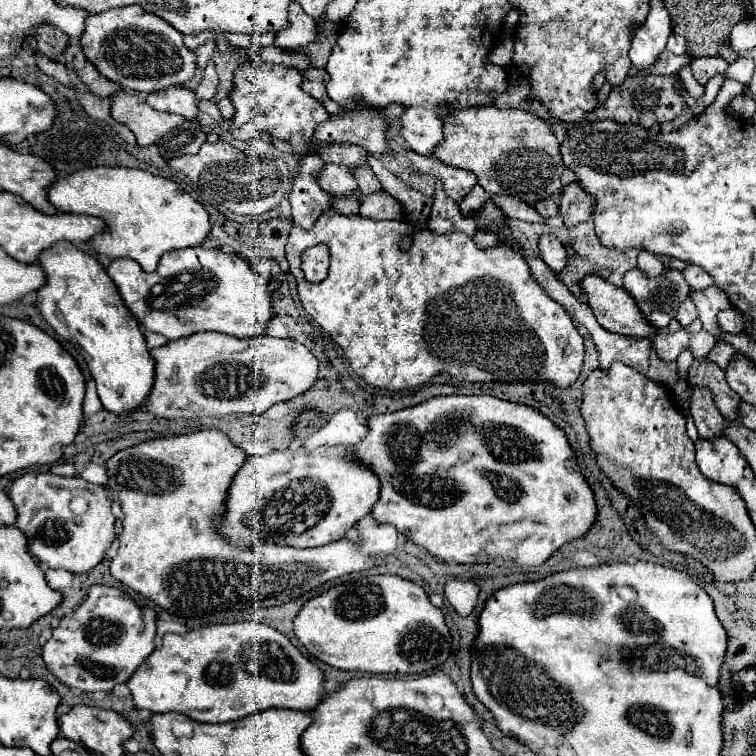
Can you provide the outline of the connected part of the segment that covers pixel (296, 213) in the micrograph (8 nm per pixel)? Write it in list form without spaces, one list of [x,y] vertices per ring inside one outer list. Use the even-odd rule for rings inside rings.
[[[305,154],[303,160],[301,160],[301,166],[299,166],[299,172],[297,172],[297,178],[295,178],[295,184],[293,184],[293,190],[289,192],[289,202],[293,206],[293,222],[301,228],[313,228],[313,224],[317,222],[319,214],[323,210],[327,210],[331,206],[331,196],[329,192],[321,190],[321,186],[317,186],[317,170],[321,170],[321,158],[317,158],[317,154]]]

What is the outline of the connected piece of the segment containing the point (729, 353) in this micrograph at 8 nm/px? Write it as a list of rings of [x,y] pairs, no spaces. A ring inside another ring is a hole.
[[[719,340],[719,342],[711,348],[711,352],[707,354],[707,360],[709,360],[709,362],[715,362],[719,368],[725,370],[735,356],[737,356],[737,350],[735,350],[731,344],[727,344],[725,340]]]

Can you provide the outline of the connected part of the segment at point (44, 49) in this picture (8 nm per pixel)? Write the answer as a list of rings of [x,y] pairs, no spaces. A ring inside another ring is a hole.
[[[41,24],[35,30],[33,38],[37,40],[37,54],[41,54],[41,56],[45,56],[45,58],[49,58],[53,62],[63,60],[63,50],[71,42],[69,36],[63,30],[59,30],[59,28],[51,26],[51,24]]]

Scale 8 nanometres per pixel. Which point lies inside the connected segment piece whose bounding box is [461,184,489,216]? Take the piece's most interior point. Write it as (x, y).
(474, 201)

